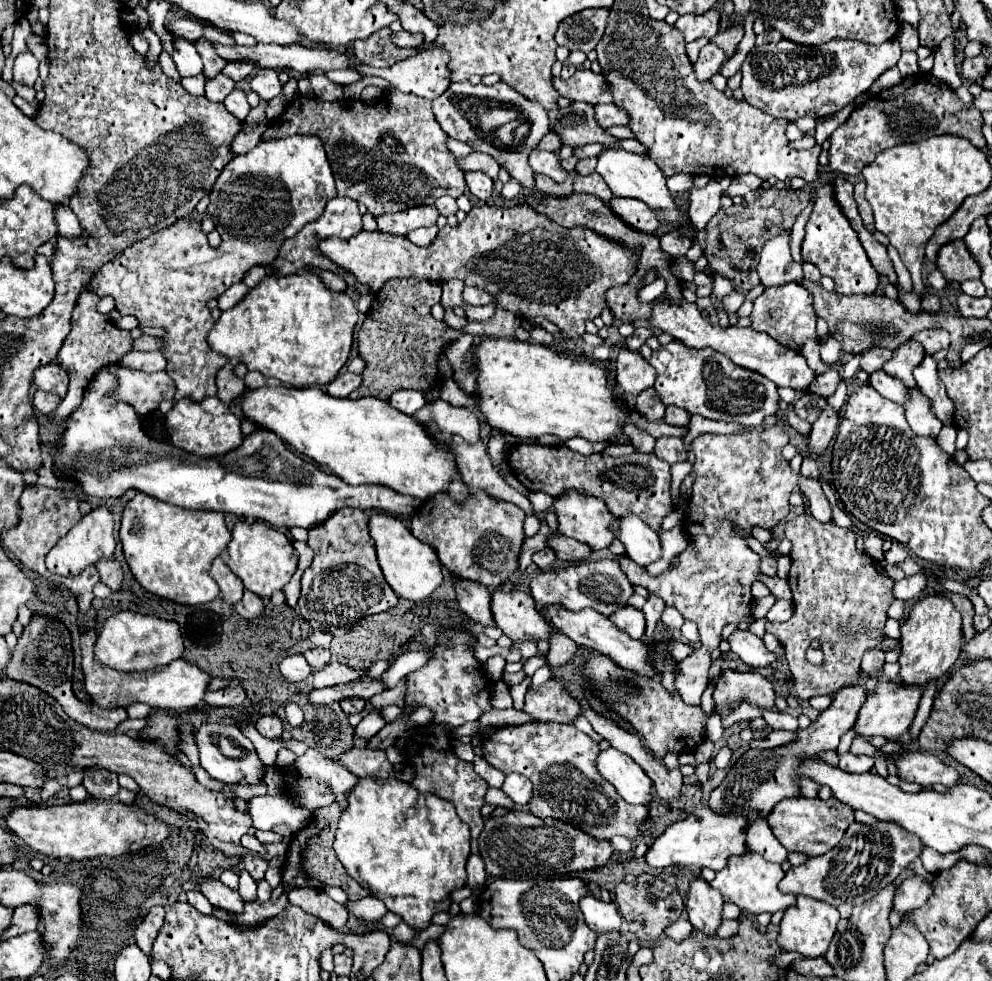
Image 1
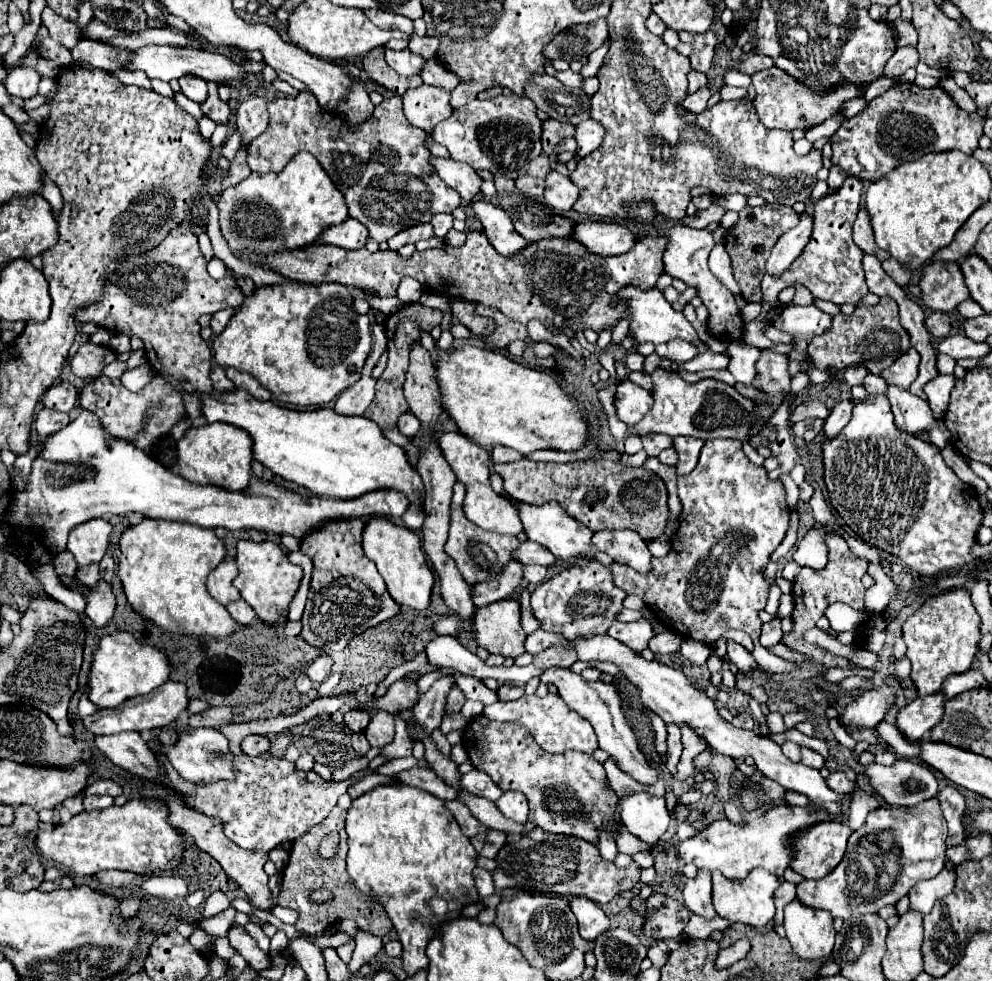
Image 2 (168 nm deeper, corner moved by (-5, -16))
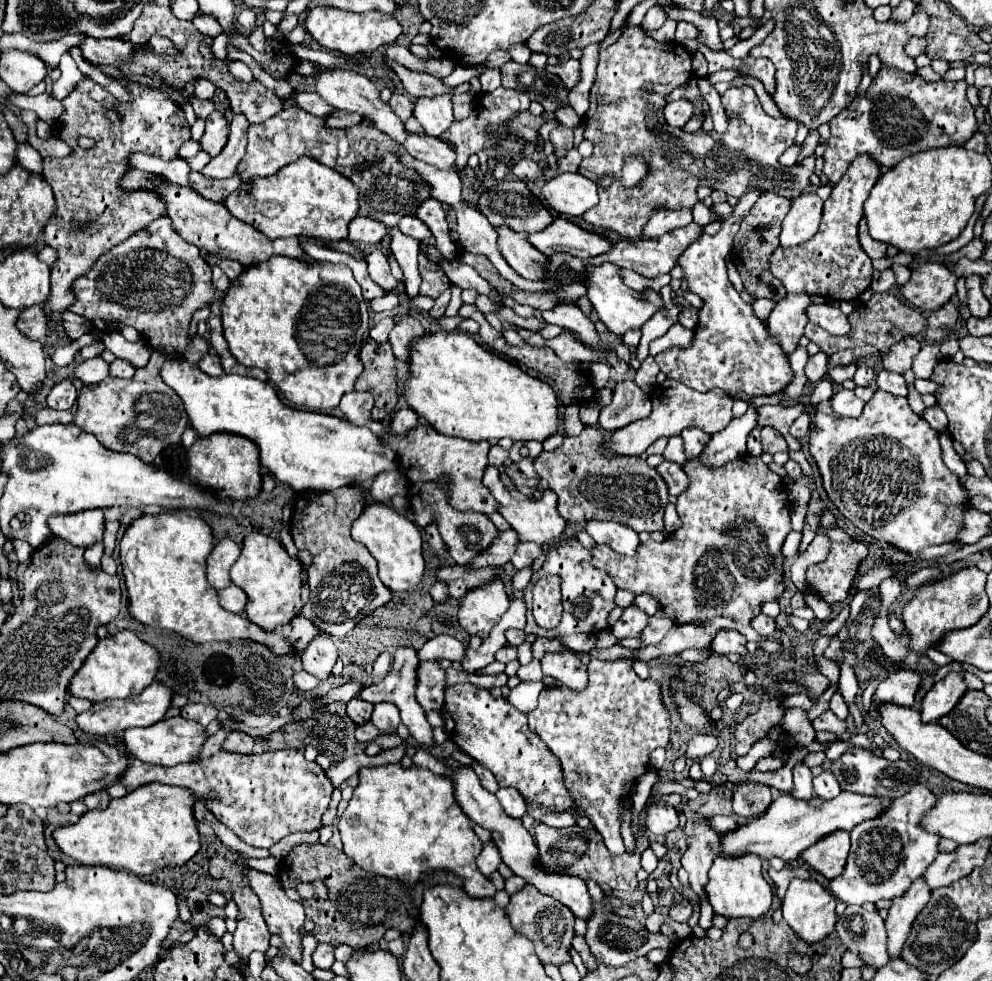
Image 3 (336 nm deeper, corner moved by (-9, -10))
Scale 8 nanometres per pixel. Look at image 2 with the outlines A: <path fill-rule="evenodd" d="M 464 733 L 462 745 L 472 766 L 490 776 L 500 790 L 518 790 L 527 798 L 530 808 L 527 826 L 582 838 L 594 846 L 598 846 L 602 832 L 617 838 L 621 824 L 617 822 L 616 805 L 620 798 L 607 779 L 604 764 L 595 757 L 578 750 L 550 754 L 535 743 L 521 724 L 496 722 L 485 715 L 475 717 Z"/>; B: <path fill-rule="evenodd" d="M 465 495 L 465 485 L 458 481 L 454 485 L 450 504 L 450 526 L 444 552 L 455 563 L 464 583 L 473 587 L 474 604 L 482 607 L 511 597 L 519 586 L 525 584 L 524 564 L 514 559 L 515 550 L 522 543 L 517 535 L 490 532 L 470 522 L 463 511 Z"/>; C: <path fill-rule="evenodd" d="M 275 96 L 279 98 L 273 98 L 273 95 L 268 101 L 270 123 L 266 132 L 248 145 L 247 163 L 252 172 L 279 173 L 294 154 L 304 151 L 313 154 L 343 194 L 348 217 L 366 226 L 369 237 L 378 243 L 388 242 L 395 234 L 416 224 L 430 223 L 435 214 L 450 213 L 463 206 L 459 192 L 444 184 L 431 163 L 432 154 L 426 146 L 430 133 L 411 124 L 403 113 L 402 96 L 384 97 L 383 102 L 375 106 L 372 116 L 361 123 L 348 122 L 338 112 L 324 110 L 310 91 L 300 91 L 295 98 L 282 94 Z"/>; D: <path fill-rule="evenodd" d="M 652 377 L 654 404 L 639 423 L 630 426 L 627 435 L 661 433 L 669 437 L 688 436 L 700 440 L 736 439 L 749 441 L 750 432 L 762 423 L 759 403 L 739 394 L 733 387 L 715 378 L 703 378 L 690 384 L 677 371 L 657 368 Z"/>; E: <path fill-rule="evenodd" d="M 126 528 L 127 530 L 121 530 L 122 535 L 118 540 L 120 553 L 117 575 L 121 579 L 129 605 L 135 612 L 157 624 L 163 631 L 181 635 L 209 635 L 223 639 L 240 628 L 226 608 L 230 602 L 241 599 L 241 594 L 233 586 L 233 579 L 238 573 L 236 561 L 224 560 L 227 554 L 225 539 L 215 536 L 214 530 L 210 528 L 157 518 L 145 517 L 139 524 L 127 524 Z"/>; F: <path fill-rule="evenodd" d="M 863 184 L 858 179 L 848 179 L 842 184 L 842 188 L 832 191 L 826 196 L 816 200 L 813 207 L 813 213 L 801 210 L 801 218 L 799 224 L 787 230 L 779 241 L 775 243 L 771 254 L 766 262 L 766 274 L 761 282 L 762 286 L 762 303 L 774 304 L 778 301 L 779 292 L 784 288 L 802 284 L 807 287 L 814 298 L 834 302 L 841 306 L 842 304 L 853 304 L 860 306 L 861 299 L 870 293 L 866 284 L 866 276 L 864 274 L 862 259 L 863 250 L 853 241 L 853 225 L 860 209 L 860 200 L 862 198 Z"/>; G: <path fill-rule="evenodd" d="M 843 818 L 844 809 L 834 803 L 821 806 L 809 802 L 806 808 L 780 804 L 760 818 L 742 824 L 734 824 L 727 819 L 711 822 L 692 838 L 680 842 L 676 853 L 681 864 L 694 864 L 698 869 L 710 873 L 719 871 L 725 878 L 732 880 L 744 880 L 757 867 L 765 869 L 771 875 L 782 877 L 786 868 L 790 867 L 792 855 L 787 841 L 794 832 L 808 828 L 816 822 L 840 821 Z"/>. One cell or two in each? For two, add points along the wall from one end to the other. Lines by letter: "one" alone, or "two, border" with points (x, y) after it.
A: one
B: two, border (513, 559), (502, 568), (501, 573), (496, 578), (476, 583), (473, 587)
C: one
D: one
E: two, border (224, 560), (208, 574), (205, 587), (225, 607)
F: two, border (812, 214), (813, 225), (810, 237), (794, 262), (777, 278), (766, 274)
G: one

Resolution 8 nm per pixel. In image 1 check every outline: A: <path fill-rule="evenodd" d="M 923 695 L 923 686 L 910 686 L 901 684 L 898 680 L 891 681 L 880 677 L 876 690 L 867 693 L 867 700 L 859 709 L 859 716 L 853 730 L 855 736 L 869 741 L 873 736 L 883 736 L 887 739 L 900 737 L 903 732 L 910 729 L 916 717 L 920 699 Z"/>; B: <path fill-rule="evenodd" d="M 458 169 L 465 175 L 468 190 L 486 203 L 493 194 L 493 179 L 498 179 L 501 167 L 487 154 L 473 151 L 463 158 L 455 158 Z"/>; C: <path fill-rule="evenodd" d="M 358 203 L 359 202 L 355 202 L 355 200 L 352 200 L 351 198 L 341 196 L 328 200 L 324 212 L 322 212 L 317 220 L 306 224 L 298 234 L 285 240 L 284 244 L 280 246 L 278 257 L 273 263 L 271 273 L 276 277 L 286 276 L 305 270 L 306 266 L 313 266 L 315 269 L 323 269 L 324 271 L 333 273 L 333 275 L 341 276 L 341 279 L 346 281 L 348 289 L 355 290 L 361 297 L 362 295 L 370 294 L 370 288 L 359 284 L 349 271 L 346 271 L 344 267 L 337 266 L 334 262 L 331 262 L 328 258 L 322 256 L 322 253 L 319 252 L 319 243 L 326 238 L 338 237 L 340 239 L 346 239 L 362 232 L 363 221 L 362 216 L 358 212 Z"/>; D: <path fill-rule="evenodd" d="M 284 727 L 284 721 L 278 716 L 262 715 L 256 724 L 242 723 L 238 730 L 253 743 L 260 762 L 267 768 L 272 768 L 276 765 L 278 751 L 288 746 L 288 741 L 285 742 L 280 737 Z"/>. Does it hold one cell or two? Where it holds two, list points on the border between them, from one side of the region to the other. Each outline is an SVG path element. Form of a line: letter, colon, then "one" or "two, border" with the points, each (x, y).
A: one
B: two, border (464, 174), (467, 171), (478, 170), (486, 173), (492, 179)
C: one
D: two, border (253, 725), (257, 731), (266, 737), (280, 738)

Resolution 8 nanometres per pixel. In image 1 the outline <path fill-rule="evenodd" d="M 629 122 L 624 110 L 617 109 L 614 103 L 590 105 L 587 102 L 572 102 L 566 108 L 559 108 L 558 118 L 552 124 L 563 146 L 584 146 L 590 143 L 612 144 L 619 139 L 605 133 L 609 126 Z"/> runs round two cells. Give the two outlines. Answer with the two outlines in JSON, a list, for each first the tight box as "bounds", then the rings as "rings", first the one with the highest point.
[{"bounds":[551,102,619,147],"rings":[[[572,102],[566,108],[559,108],[558,118],[552,124],[551,131],[558,135],[563,146],[578,147],[593,142],[607,145],[619,141],[598,126],[593,105],[587,102]]]},{"bounds":[593,103,629,129],"rings":[[[614,103],[596,104],[593,105],[593,108],[596,122],[603,129],[607,129],[609,126],[626,126],[629,122],[629,116],[624,113],[624,110],[617,109]]]}]

